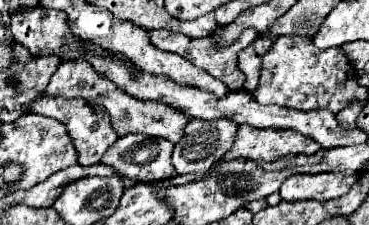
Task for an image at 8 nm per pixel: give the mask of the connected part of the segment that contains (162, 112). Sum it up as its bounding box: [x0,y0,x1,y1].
[48,60,188,142]

